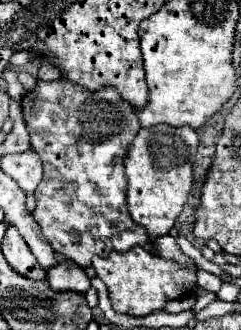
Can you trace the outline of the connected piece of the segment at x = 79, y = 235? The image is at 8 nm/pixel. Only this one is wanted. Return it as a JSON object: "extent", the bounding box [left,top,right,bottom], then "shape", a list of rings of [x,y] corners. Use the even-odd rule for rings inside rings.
{"extent":[21,78,153,268],"shape":[[[37,78],[37,84],[21,100],[23,118],[31,136],[31,146],[43,160],[43,180],[35,190],[37,208],[33,212],[41,232],[49,240],[55,252],[69,260],[75,260],[81,268],[91,264],[93,256],[107,256],[111,252],[125,252],[137,244],[145,244],[145,250],[153,252],[149,238],[141,226],[131,220],[127,210],[127,178],[123,172],[123,158],[129,144],[137,136],[141,124],[133,106],[121,98],[113,86],[103,86],[101,90],[87,90],[71,80],[59,78],[45,82]]]}

